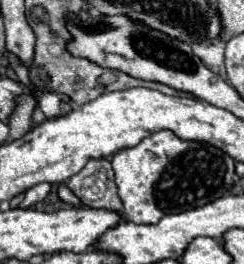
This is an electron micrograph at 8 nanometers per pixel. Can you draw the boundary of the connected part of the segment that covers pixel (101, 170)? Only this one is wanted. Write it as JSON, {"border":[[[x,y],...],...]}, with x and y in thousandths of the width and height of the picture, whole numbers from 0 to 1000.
{"border":[[[434,598],[369,606],[279,682],[279,712],[369,788],[434,788],[500,811],[500,758],[475,727],[467,644]]]}

